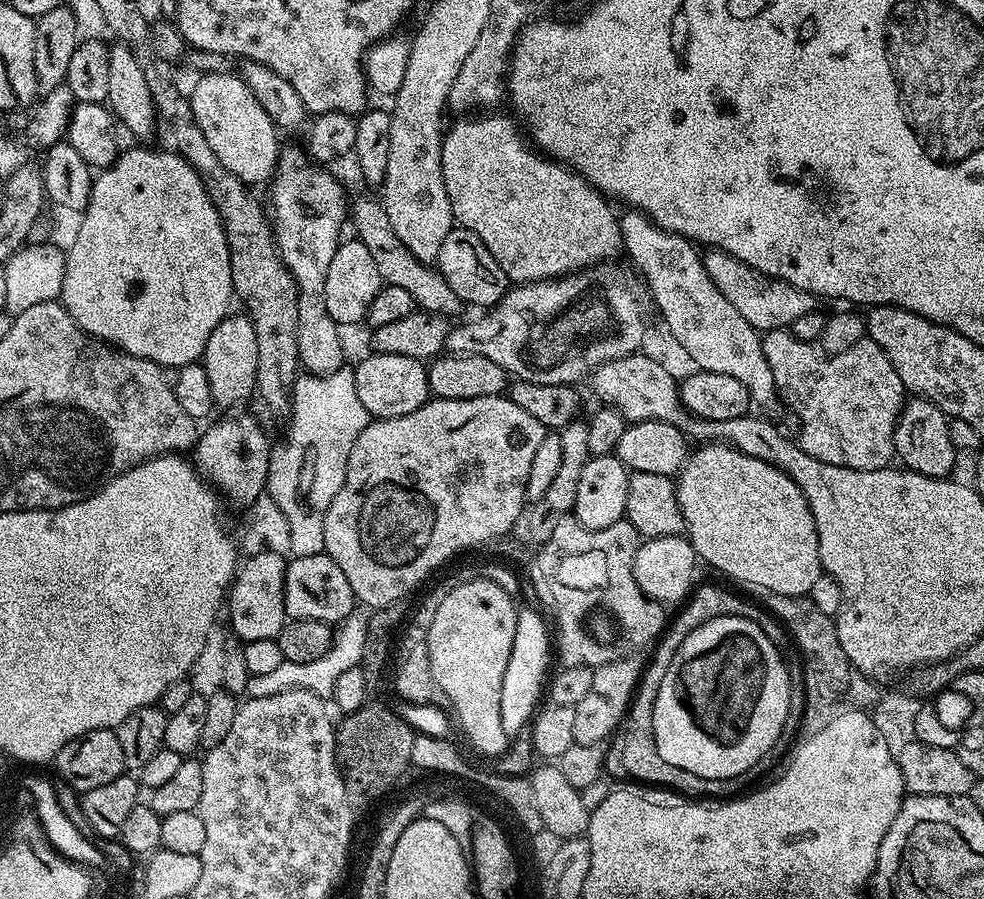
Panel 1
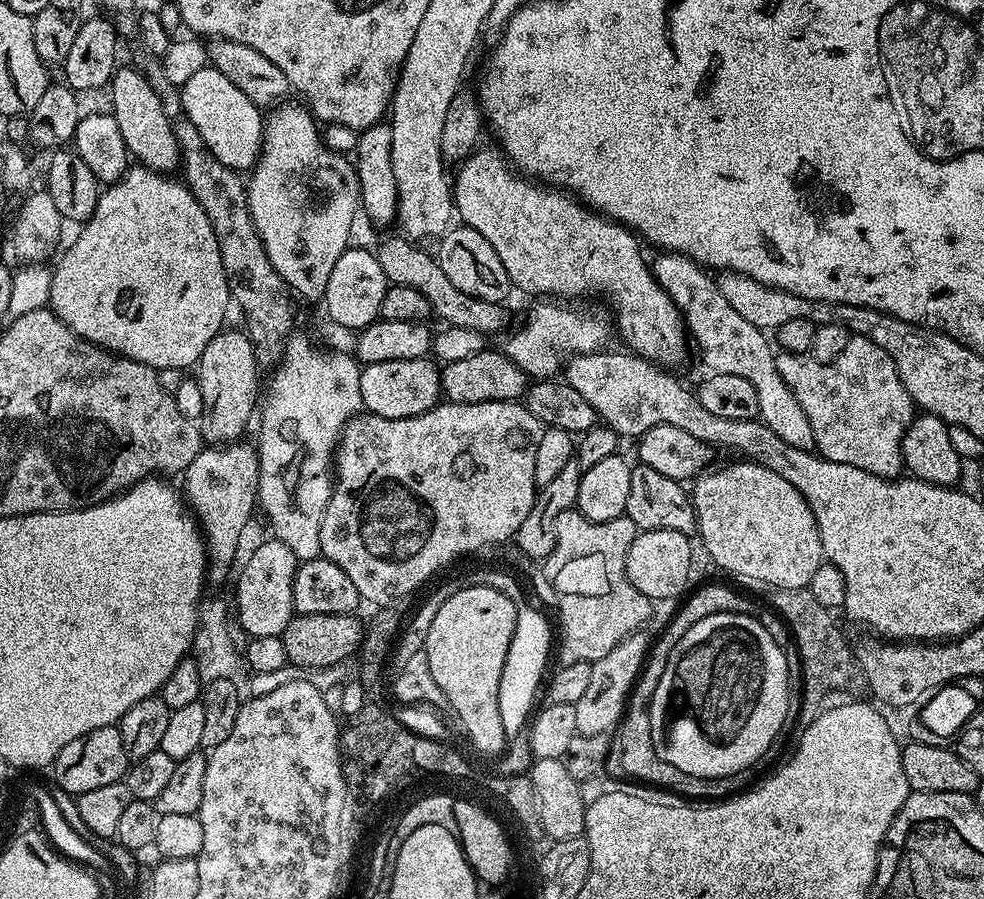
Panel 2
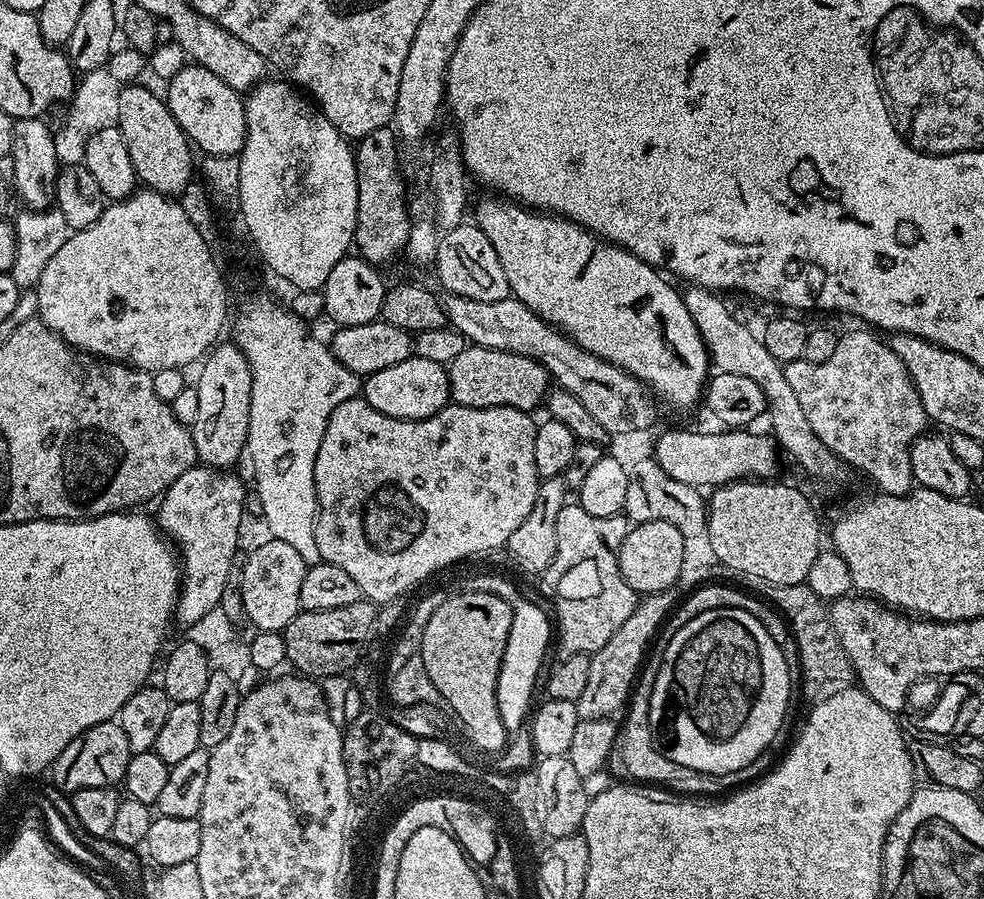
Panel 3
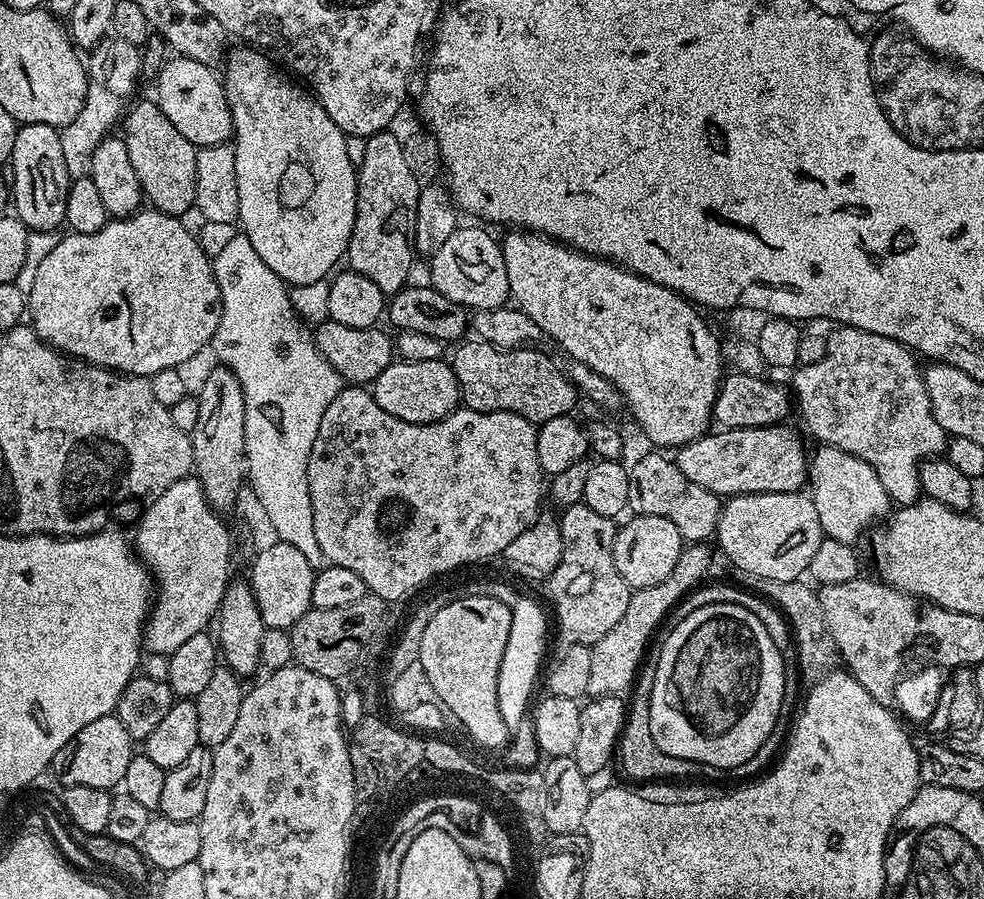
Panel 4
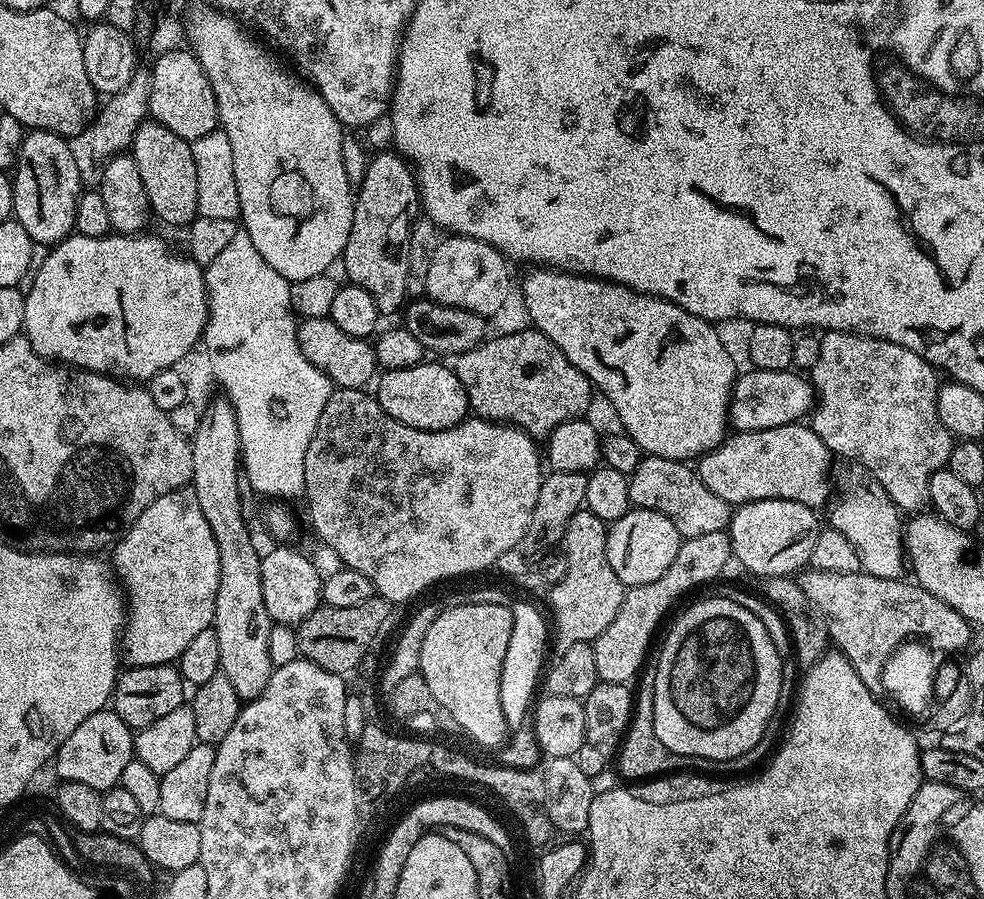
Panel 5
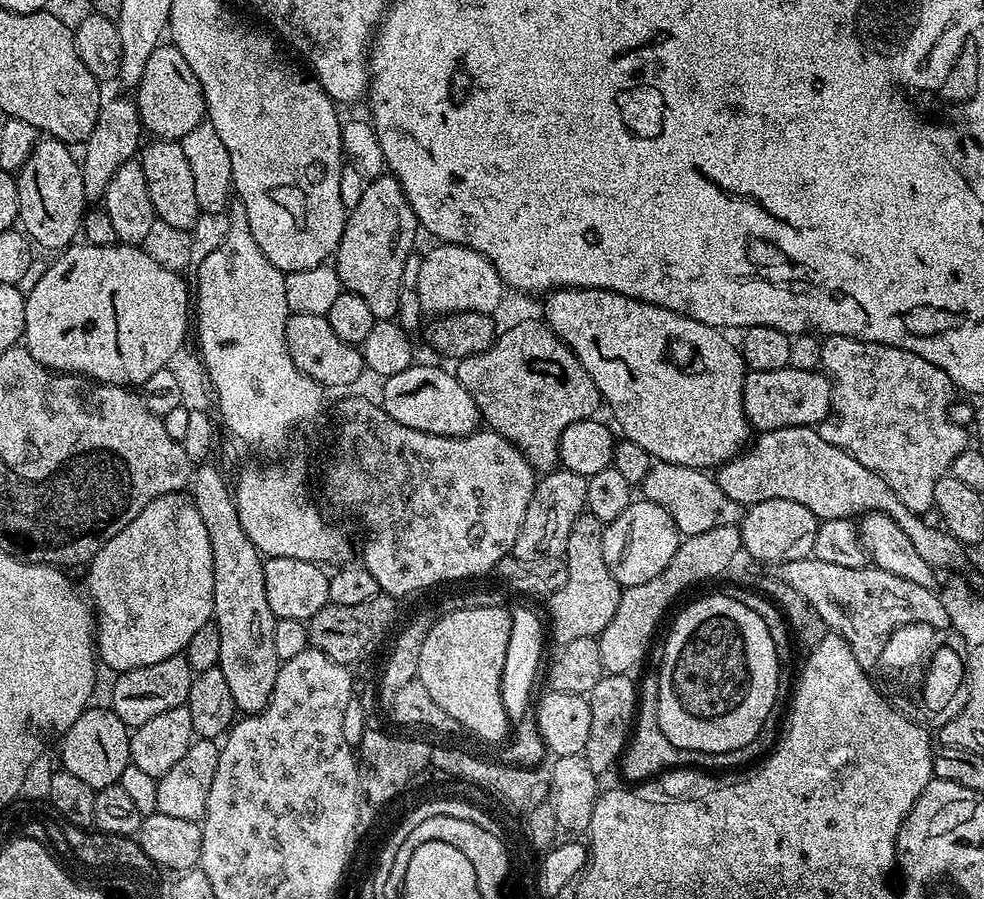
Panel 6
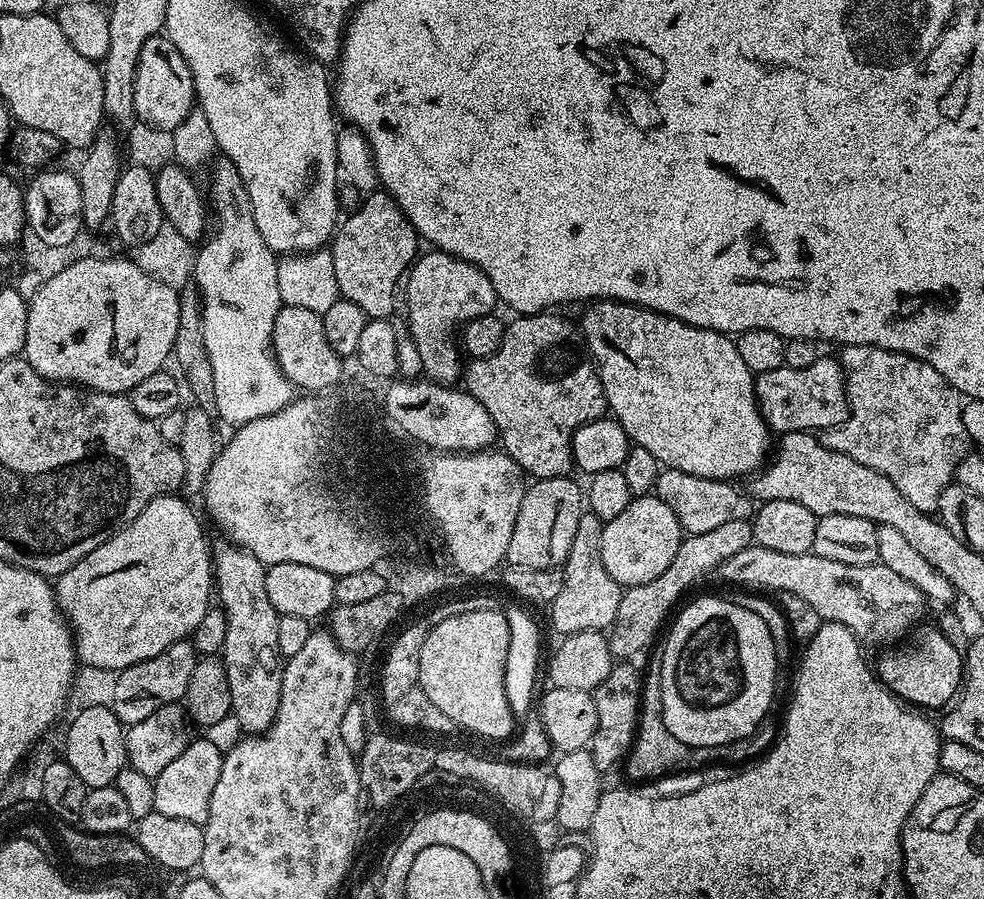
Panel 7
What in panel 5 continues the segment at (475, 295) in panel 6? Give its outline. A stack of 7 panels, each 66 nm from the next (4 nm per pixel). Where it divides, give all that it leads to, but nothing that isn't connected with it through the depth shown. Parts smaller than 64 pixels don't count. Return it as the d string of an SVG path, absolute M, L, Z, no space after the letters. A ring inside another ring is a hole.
M452 234L441 239L438 250L434 250L434 258L430 258L430 266L426 270L424 290L429 300L436 300L446 306L465 308L476 312L479 316L492 318L508 296L508 267L510 267L509 261L493 244L487 244L478 238Z

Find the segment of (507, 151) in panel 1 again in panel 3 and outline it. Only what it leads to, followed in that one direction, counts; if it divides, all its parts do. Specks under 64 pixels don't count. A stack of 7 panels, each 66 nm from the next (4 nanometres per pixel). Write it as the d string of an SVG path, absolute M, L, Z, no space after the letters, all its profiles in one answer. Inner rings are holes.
M507 198L492 199L496 200L484 200L477 206L474 223L476 227L483 230L486 238L490 238L490 246L494 246L494 254L498 254L498 262L502 262L502 270L506 270L506 282L511 295L521 300L530 310L534 310L534 314L538 314L547 324L551 324L553 328L570 337L582 350L586 350L603 360L609 360L614 366L626 369L631 376L636 377L652 393L661 405L673 404L676 408L688 408L691 404L698 403L699 400L701 403L702 393L710 379L708 347L704 345L704 339L694 322L694 318L690 318L690 310L686 310L681 289L679 287L677 289L672 288L671 282L673 283L673 281L667 275L661 274L652 265L647 264L645 260L639 260L626 249L620 248L608 240L601 240L599 236L595 236L587 228L582 228L570 220L565 220L562 216L525 208L523 204L515 203Z

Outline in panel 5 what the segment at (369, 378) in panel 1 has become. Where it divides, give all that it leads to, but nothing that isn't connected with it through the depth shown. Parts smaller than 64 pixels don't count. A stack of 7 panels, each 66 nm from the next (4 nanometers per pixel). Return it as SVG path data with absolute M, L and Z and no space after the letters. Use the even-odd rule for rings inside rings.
M421 362L409 368L393 368L379 377L380 385L374 388L376 401L398 422L414 426L418 430L446 430L466 419L470 409L466 390L458 382L455 371L447 363Z

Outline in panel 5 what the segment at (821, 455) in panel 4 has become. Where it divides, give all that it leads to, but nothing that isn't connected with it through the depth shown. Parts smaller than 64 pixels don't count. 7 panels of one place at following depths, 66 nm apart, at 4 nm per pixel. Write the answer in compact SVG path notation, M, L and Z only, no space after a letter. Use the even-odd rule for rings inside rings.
M855 471L848 476L844 497L840 501L837 499L831 505L833 508L830 526L838 530L838 534L845 535L850 541L850 546L858 550L858 562L863 571L868 572L874 578L901 579L906 572L906 549L902 520L900 524L901 513L896 503L883 492L879 484L869 482L870 477L867 472Z

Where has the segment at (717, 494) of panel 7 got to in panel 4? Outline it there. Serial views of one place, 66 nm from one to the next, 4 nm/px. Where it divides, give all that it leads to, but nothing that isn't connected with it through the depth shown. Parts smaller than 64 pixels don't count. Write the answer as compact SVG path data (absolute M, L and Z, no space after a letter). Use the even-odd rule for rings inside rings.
M648 450L641 460L636 460L628 468L630 494L627 511L632 516L653 516L667 518L674 522L678 534L688 544L702 544L711 541L716 535L716 527L720 521L721 497L710 490L702 490L695 482L690 482L682 470L678 470L675 459L668 460L663 451Z

